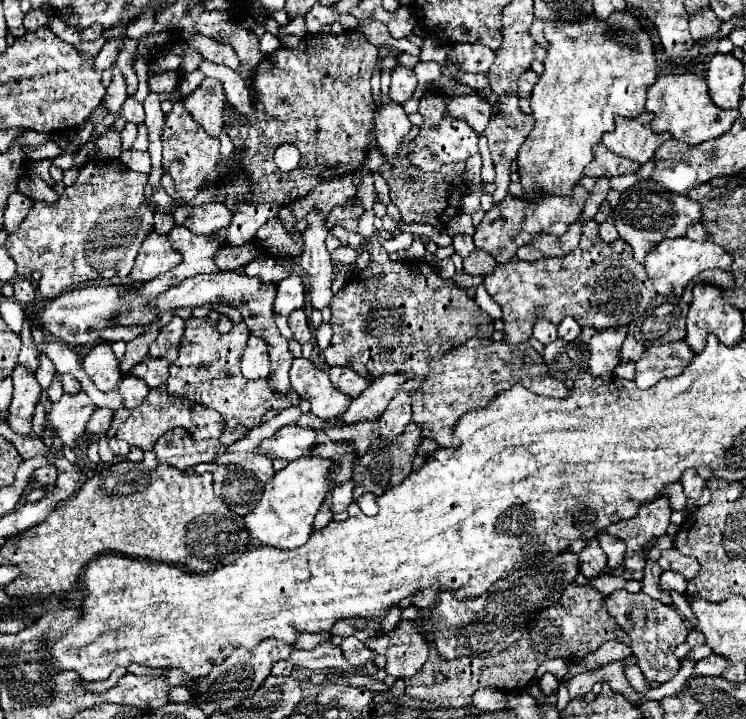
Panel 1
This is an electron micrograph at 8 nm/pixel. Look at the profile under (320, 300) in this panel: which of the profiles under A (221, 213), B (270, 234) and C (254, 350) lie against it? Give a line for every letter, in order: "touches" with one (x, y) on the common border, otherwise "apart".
A: apart
B: touches (302, 247)
C: apart

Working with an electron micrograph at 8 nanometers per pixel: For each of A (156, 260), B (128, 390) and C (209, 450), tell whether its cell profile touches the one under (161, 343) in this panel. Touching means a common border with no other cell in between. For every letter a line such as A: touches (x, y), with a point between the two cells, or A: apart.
A: apart
B: apart
C: apart

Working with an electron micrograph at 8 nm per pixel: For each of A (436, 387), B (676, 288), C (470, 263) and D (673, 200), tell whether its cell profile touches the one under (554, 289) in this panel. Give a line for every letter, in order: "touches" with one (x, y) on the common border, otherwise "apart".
A: touches (514, 344)
B: touches (649, 279)
C: touches (492, 271)
D: touches (626, 242)

